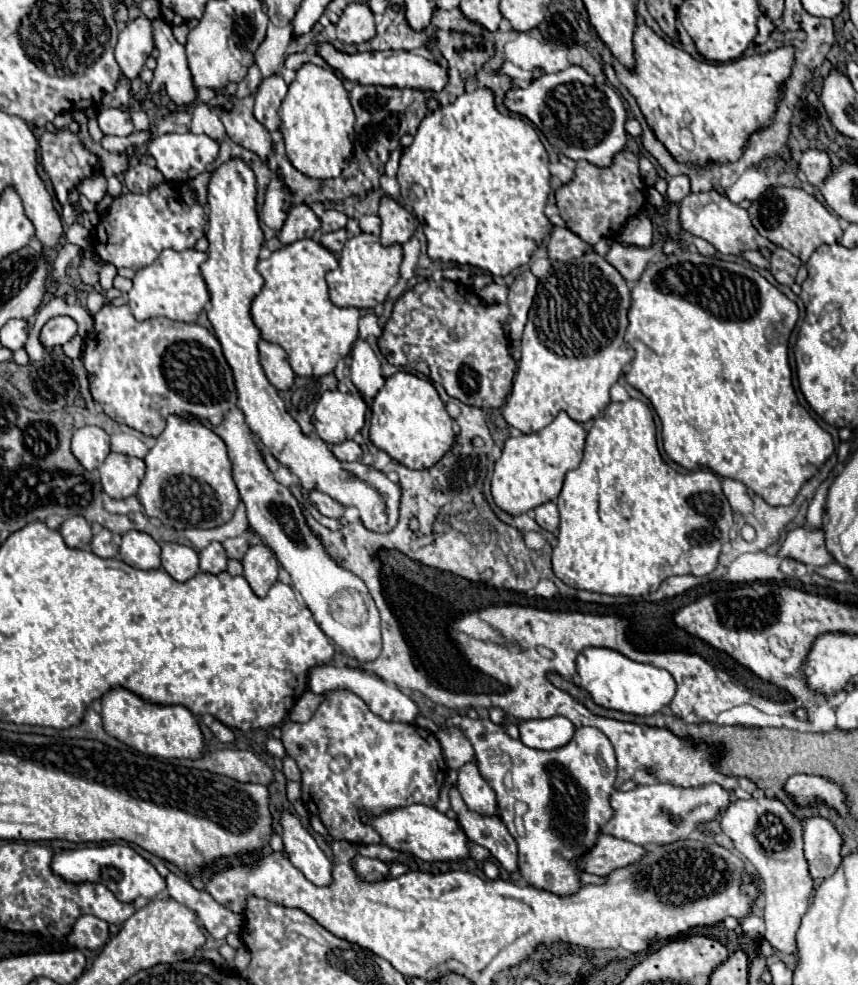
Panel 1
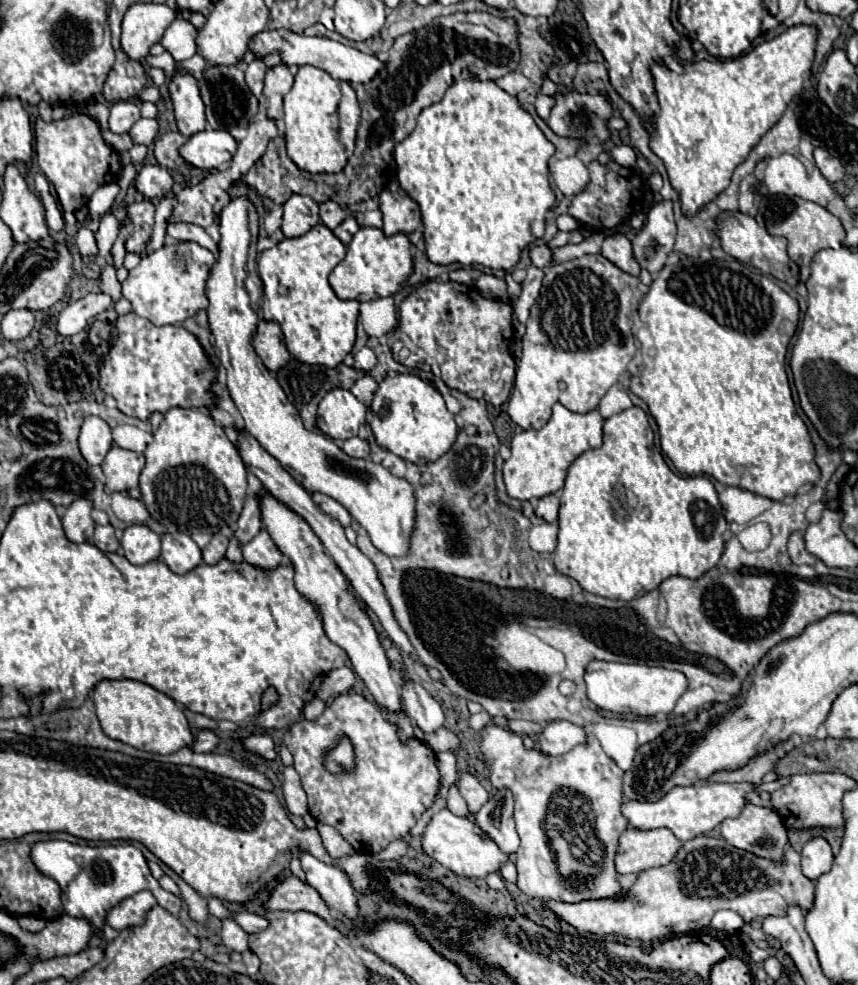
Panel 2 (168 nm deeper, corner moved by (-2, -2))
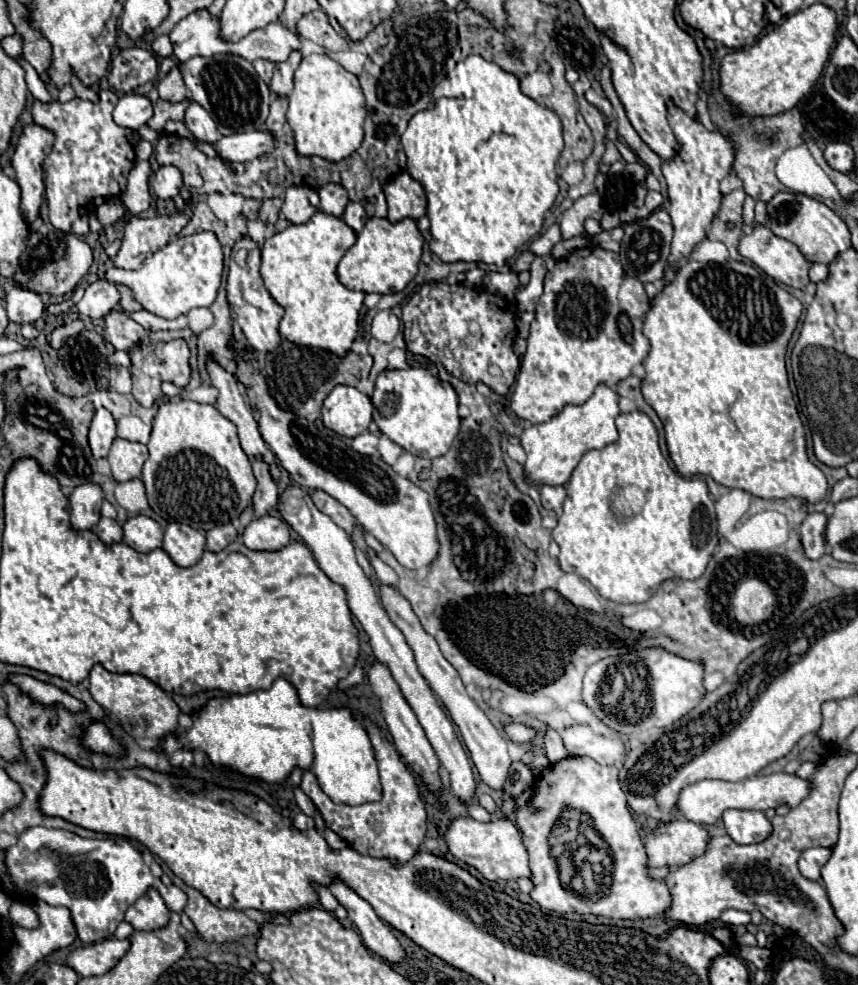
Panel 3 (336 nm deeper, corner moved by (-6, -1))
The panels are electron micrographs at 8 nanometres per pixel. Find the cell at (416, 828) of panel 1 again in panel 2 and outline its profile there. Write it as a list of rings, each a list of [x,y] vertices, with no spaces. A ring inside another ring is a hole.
[[[446,808],[432,814],[432,820],[422,834],[422,850],[444,868],[468,878],[486,878],[488,874],[498,872],[498,868],[508,862],[508,856],[488,836],[480,834],[480,828],[470,818],[454,816]]]

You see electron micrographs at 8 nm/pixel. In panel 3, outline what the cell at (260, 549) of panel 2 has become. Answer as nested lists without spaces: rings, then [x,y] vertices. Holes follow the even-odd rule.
[[[262,515],[246,525],[242,541],[254,551],[278,551],[290,543],[290,529],[282,519]]]

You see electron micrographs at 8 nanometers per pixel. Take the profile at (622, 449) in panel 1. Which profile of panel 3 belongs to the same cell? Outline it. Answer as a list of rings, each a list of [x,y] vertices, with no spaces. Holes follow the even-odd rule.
[[[634,411],[634,413],[622,413],[616,417],[616,425],[618,425],[618,441],[600,449],[600,451],[588,451],[580,465],[574,469],[570,481],[568,481],[568,495],[566,495],[566,501],[564,501],[564,513],[562,517],[558,519],[558,525],[552,529],[552,539],[558,543],[560,547],[560,555],[558,555],[558,561],[560,561],[560,567],[564,571],[570,571],[570,573],[578,573],[582,579],[590,581],[598,593],[604,597],[604,599],[610,599],[614,603],[644,603],[648,601],[656,589],[660,587],[662,581],[666,579],[672,579],[672,577],[680,577],[680,579],[698,579],[704,571],[706,571],[706,565],[718,545],[718,525],[716,525],[716,513],[714,513],[714,501],[710,499],[710,493],[708,493],[708,487],[702,479],[686,479],[682,475],[678,475],[676,471],[670,469],[668,461],[664,459],[662,451],[660,451],[660,443],[658,443],[658,431],[654,427],[654,423],[650,421],[648,415],[644,415],[642,411]]]

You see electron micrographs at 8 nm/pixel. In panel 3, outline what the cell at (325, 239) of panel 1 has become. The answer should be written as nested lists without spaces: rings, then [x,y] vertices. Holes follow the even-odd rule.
[[[350,201],[348,207],[346,207],[346,211],[344,211],[344,215],[342,215],[342,219],[344,219],[356,233],[360,233],[368,217],[366,217],[366,211],[364,211],[364,205],[362,205],[362,203]]]

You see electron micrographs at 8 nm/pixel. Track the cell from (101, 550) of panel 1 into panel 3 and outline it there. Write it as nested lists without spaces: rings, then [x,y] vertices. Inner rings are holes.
[[[102,517],[96,527],[92,527],[92,531],[106,543],[106,545],[112,545],[112,543],[120,543],[122,541],[122,527],[116,523],[116,519],[108,519],[108,517]]]

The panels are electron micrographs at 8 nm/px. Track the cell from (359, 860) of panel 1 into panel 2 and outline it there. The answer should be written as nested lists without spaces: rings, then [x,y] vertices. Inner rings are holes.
[[[318,824],[318,832],[322,836],[322,844],[326,852],[332,858],[344,858],[344,856],[354,856],[354,848],[340,836],[340,832],[328,824]]]

